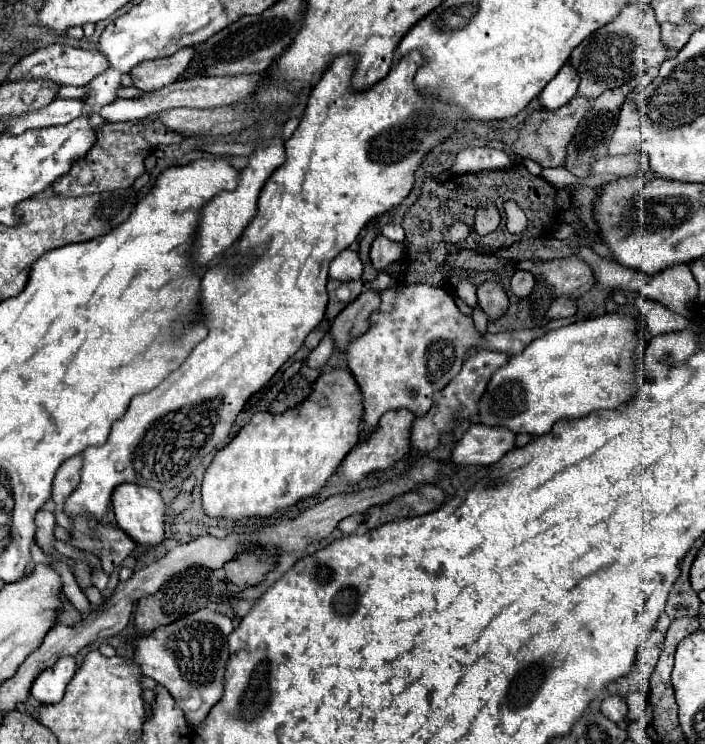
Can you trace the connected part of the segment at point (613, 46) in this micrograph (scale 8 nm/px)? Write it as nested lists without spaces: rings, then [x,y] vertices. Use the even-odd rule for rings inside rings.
[[[627,5],[615,21],[595,31],[579,47],[573,49],[569,63],[579,73],[579,95],[595,101],[601,93],[629,83],[635,75],[659,67],[667,59],[667,49],[659,39],[659,23],[651,5]]]

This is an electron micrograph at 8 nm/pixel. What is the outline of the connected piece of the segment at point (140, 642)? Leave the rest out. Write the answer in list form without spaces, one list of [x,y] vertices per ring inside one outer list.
[[[201,609],[137,639],[135,661],[141,665],[143,675],[155,679],[173,695],[191,727],[197,727],[223,695],[225,665],[229,661],[227,637],[231,631],[233,621],[227,615]]]

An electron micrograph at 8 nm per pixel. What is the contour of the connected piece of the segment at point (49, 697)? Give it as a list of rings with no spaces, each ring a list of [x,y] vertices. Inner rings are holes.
[[[73,657],[59,659],[51,669],[45,669],[45,673],[41,673],[35,679],[35,683],[31,687],[31,697],[41,705],[59,703],[63,699],[67,683],[75,675],[75,669],[77,667],[75,667]]]

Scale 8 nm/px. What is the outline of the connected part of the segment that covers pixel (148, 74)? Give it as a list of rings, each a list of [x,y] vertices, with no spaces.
[[[187,47],[187,49],[179,49],[171,57],[163,57],[163,61],[161,59],[147,61],[143,65],[137,65],[131,71],[131,79],[135,87],[141,91],[147,91],[147,93],[157,91],[169,83],[175,83],[181,77],[181,73],[187,69],[193,55],[195,55],[195,49]]]

